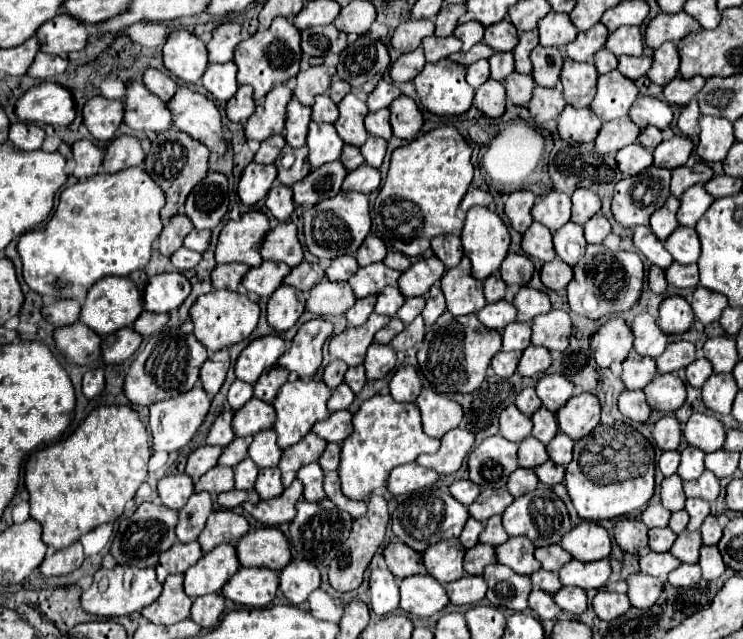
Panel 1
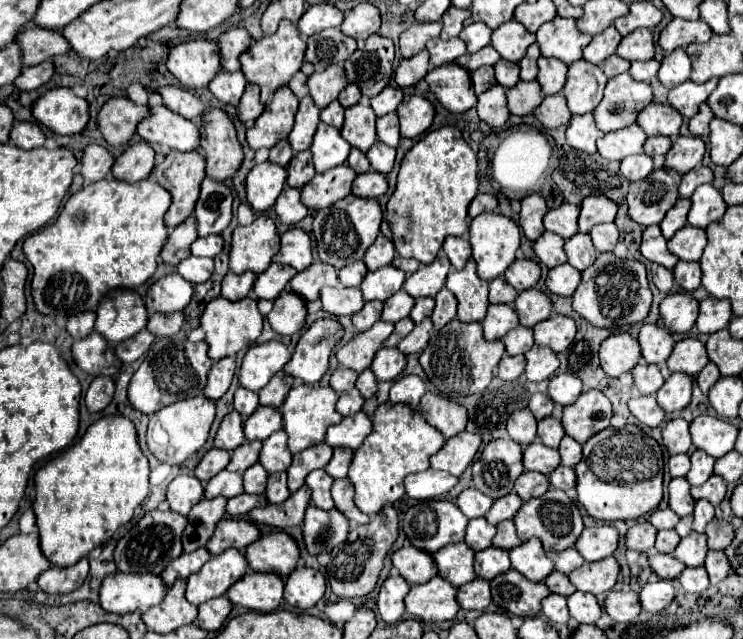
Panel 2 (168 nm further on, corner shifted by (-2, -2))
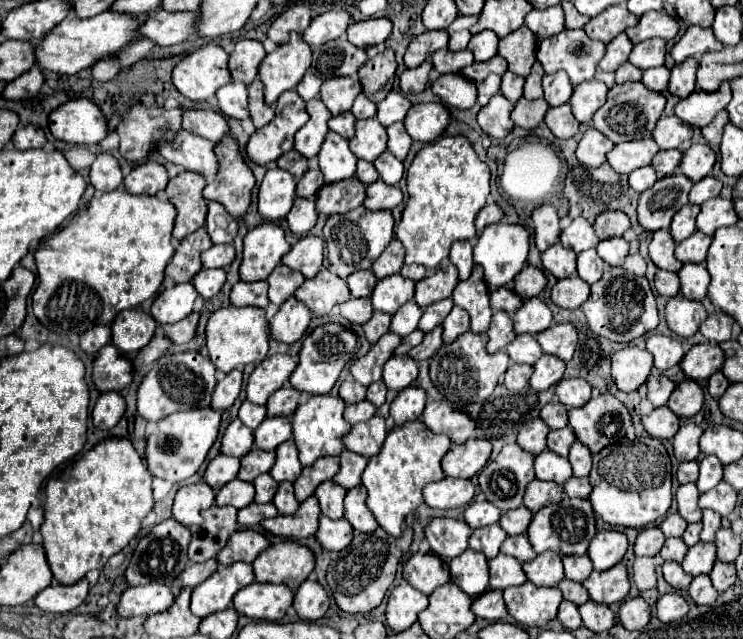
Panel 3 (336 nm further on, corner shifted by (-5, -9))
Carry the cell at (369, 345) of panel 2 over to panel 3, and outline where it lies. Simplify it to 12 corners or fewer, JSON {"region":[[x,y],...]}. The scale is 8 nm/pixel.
{"region":[[385,334],[351,364],[353,378],[369,386],[381,380],[383,364],[401,344]]}

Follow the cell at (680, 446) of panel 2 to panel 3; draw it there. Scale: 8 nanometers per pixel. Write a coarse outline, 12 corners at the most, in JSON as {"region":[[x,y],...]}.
{"region":[[685,424],[673,438],[677,460],[697,460],[703,430]]}

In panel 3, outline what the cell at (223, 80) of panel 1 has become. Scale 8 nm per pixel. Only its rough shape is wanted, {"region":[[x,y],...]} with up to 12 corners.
{"region":[[225,84],[217,90],[223,116],[249,118],[247,86]]}

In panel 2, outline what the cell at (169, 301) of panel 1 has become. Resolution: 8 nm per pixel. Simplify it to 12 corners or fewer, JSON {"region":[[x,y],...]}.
{"region":[[182,275],[158,279],[146,295],[150,313],[182,311],[192,285]]}

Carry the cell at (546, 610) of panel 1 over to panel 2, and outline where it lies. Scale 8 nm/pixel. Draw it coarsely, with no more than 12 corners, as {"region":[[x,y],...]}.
{"region":[[550,595],[542,601],[542,613],[552,623],[568,621],[566,597]]}

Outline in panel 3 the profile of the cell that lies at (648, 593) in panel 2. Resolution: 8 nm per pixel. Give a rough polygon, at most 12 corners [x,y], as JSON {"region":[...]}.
{"region":[[665,594],[657,602],[657,618],[681,620],[689,604],[681,594]]}

